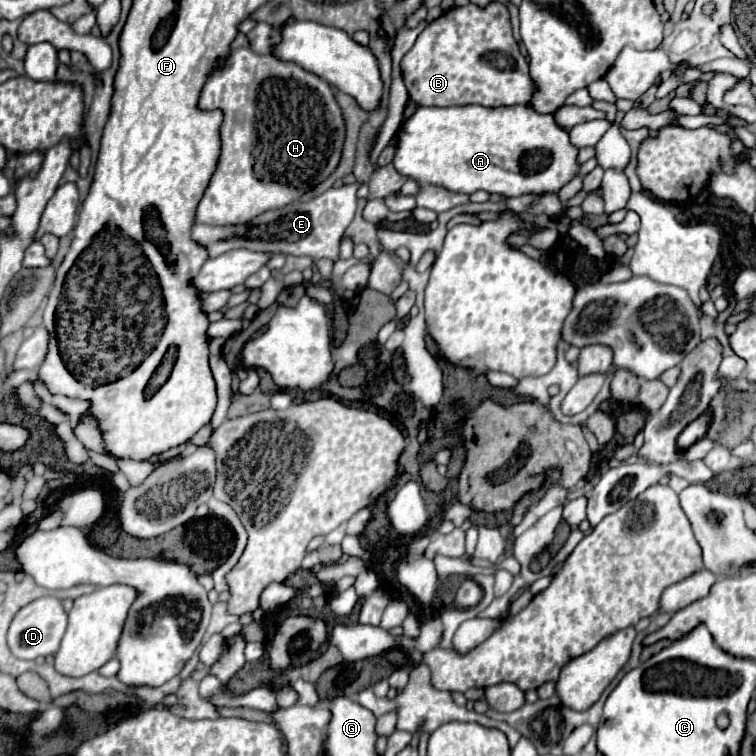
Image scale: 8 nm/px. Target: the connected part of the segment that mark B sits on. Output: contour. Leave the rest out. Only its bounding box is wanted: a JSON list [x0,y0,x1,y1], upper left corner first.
[401,2,535,108]

